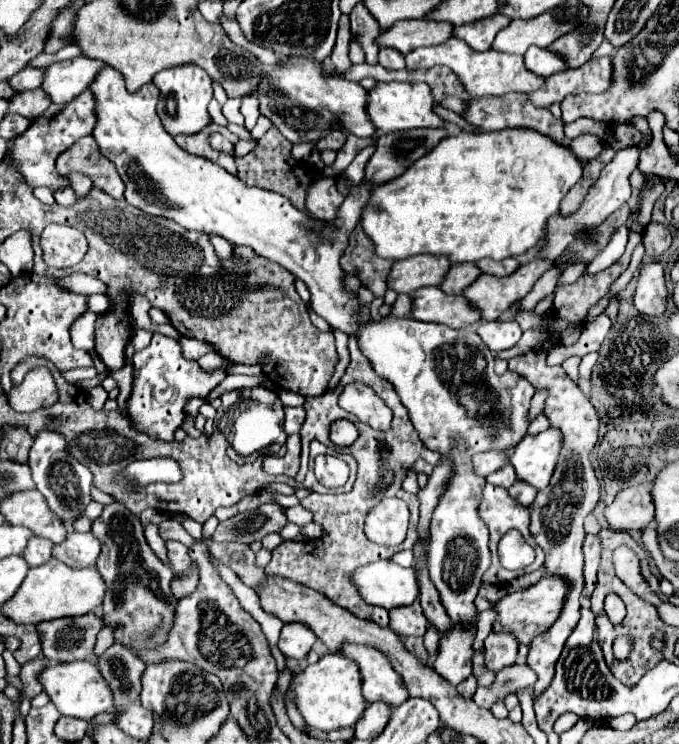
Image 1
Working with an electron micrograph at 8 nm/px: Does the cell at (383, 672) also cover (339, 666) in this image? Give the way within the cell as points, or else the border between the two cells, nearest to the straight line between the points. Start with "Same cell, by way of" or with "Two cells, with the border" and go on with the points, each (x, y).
Two cells, with the border (339, 653), (353, 660), (358, 665), (358, 668), (360, 668), (362, 677), (361, 691), (364, 700), (367, 700), (367, 704)

